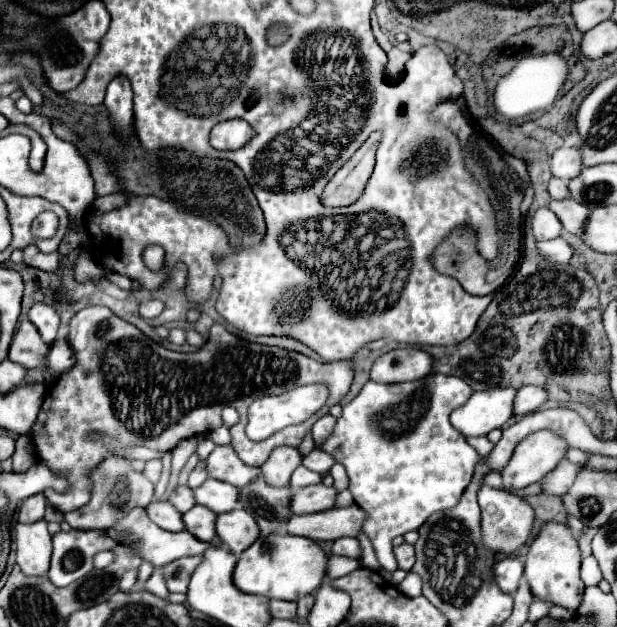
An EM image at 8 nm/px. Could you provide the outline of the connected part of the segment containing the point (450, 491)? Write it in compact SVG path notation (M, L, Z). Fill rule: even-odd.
M430 374L416 382L404 384L380 384L366 382L360 394L344 406L342 418L338 418L332 436L322 444L322 450L332 454L340 462L350 478L350 492L354 502L368 512L364 522L364 534L370 538L380 566L394 572L396 558L392 554L392 540L410 530L418 530L430 514L450 510L460 500L462 492L472 480L476 464L482 458L466 442L466 438L450 424L452 410L460 408L472 396L472 388L456 376Z

